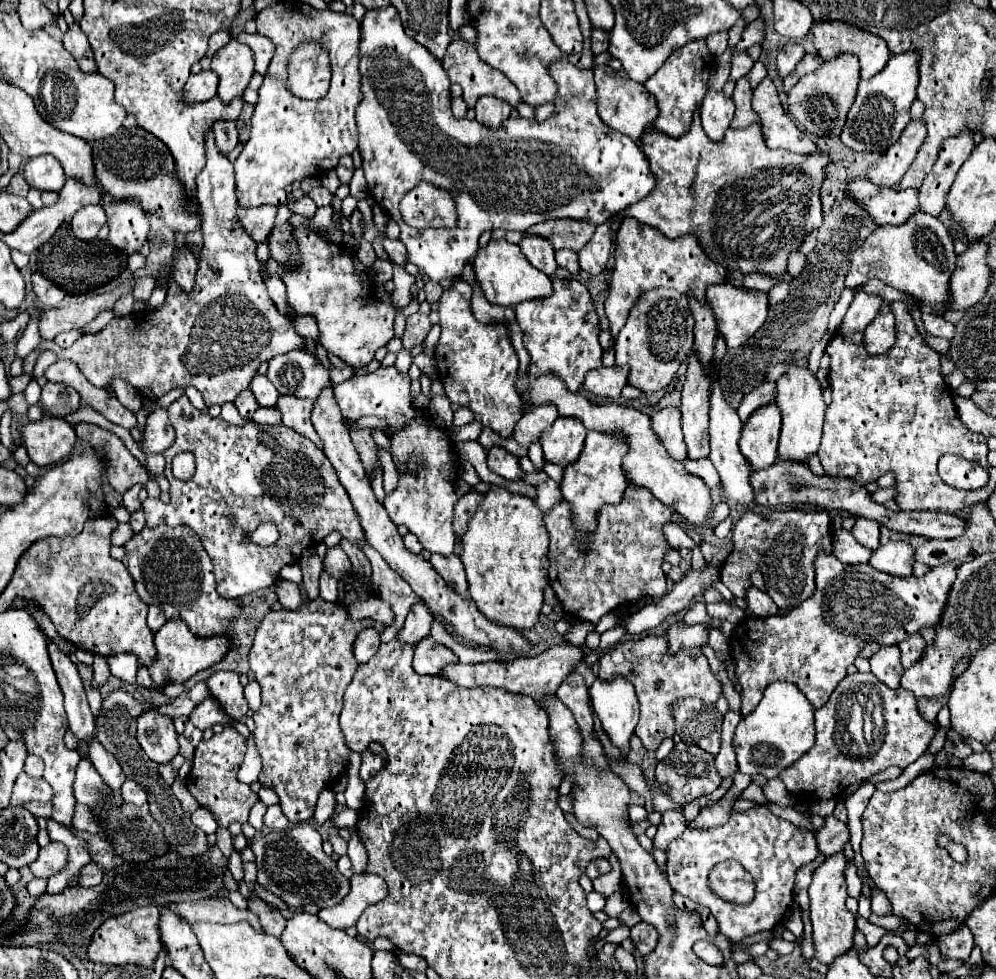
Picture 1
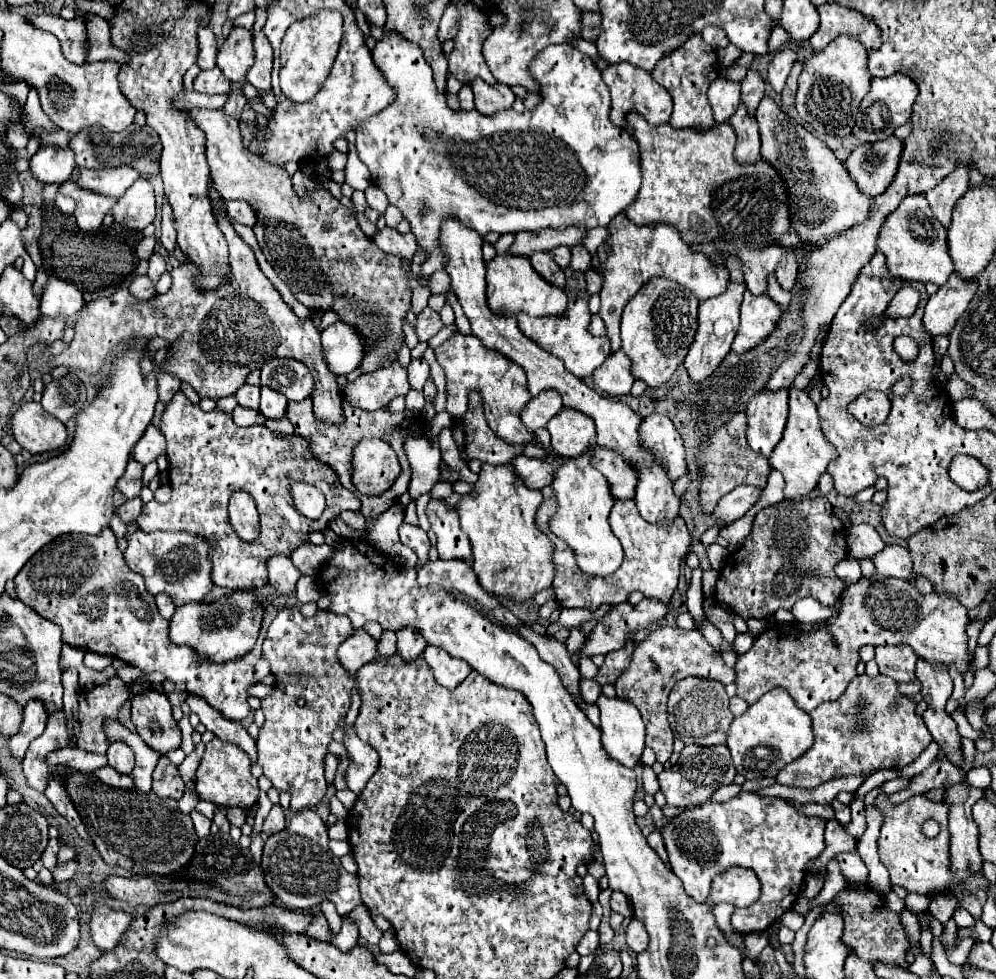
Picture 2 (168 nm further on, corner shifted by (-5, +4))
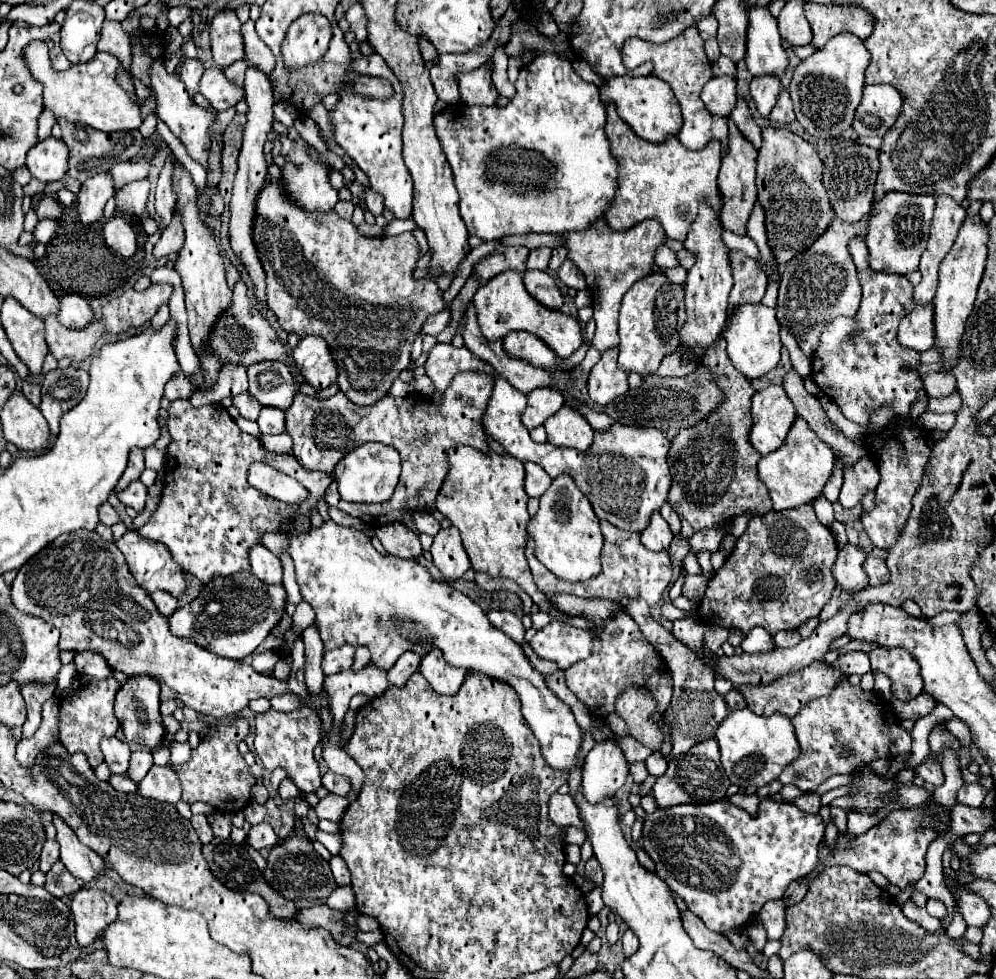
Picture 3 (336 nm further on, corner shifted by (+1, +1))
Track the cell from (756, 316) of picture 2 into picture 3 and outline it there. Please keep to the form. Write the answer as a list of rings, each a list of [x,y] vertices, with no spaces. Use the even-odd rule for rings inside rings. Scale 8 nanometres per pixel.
[[[761,303],[755,305],[739,305],[733,309],[731,317],[727,319],[723,337],[727,341],[727,353],[731,363],[747,377],[755,379],[769,373],[779,363],[781,339],[779,339],[779,321],[775,317],[775,309],[769,309]]]

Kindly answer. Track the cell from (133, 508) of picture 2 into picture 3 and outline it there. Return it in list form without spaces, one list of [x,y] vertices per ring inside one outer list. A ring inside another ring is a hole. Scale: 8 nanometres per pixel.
[[[105,503],[105,505],[101,505],[101,509],[99,509],[99,521],[101,521],[103,525],[107,525],[107,527],[113,527],[115,523],[121,523],[121,517],[117,515],[117,511],[115,511],[109,503]]]

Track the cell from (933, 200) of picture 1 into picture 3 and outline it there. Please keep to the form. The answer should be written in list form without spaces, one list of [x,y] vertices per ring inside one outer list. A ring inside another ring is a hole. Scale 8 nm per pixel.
[[[945,195],[935,197],[935,215],[931,223],[929,243],[921,257],[921,265],[919,265],[923,279],[915,287],[917,305],[927,305],[933,301],[935,289],[937,289],[937,267],[941,259],[953,247],[957,229],[961,227],[965,215],[967,215],[965,209],[957,201],[953,201],[953,197],[945,197]]]

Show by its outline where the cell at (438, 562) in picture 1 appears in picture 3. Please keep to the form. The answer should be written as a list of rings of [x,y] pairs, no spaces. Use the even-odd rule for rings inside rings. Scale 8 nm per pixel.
[[[491,610],[486,615],[494,627],[501,629],[515,643],[519,645],[525,643],[525,629],[521,619],[515,613],[506,610]]]

